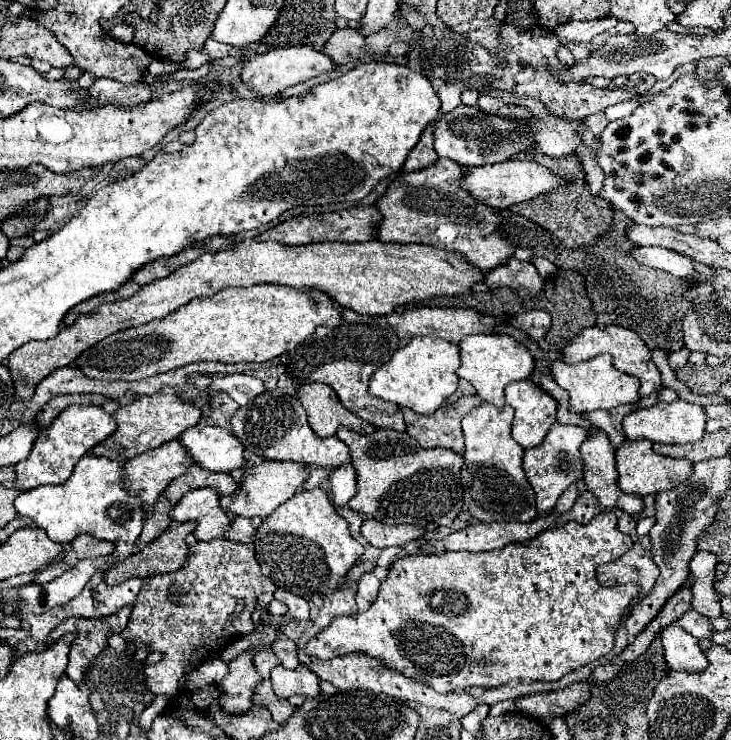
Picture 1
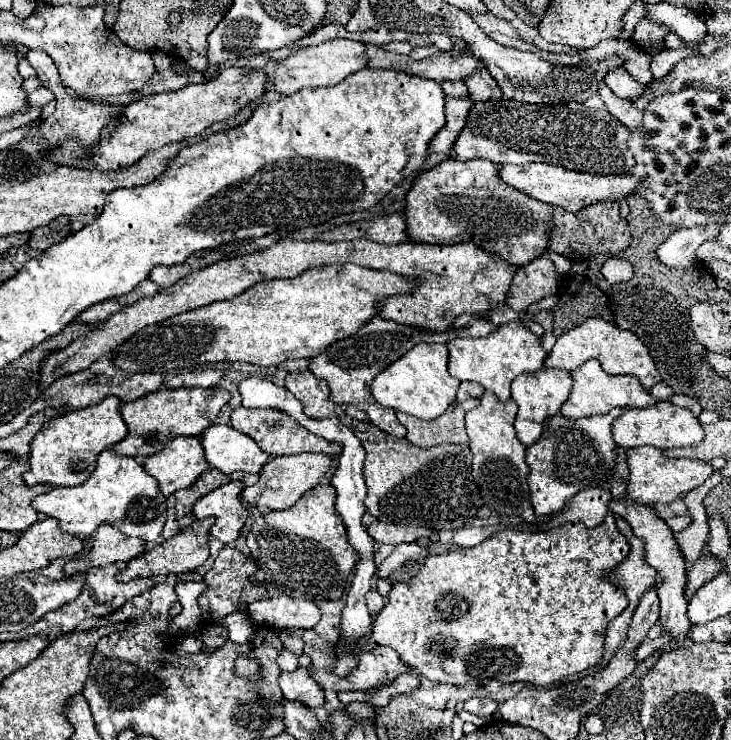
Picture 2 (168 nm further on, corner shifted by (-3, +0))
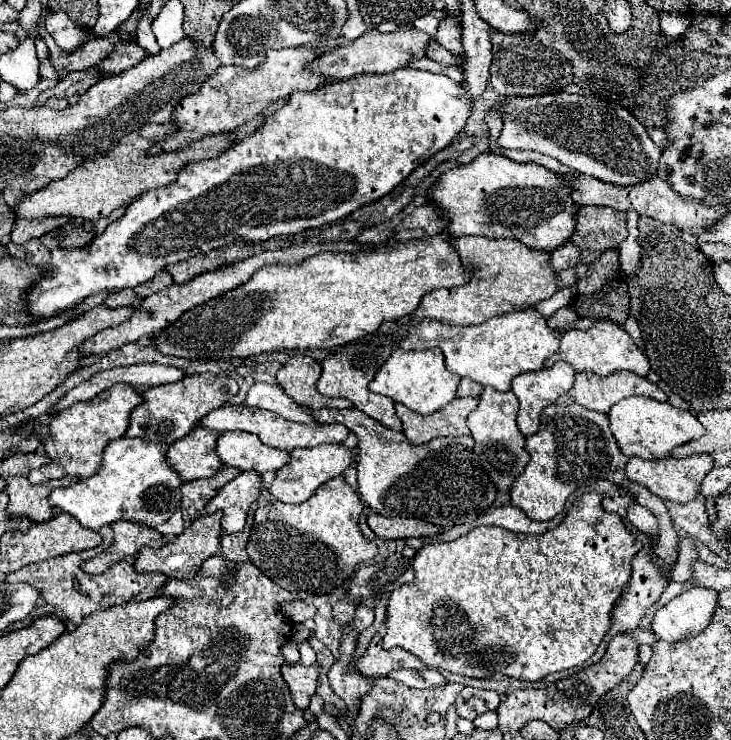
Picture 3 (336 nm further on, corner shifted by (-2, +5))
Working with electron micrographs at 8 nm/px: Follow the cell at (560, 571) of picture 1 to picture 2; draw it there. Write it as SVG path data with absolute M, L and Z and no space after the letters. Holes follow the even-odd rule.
M608 514L604 518L604 522L600 526L594 526L594 528L586 528L580 522L568 522L564 526L552 528L548 532L522 532L522 530L510 530L510 528L500 530L474 548L438 554L438 556L428 556L424 566L418 570L418 574L414 578L410 578L408 582L402 582L402 584L394 584L390 594L388 594L388 602L382 608L382 612L378 614L368 640L372 644L378 644L378 646L394 648L400 654L404 664L408 664L420 676L424 676L432 682L456 684L456 686L466 686L466 684L476 686L476 684L486 684L490 680L498 680L502 684L526 682L526 684L548 688L550 684L562 680L564 676L570 676L574 672L582 672L586 668L592 668L602 660L606 626L614 616L618 616L628 606L628 598L626 598L624 590L616 588L610 582L608 574L612 572L612 568L616 568L628 556L628 552L630 552L630 546L626 542L626 538L620 534L620 530L616 528L616 522L614 522L612 514Z

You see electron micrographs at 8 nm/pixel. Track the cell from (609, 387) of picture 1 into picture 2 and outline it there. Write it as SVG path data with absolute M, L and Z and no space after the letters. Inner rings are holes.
M590 360L586 364L582 364L578 370L572 372L572 378L574 378L572 394L560 408L560 412L564 416L570 416L570 418L608 414L612 408L624 408L624 406L646 408L646 406L656 404L656 398L646 388L642 388L638 378L634 378L634 376L610 376L602 370L598 360Z

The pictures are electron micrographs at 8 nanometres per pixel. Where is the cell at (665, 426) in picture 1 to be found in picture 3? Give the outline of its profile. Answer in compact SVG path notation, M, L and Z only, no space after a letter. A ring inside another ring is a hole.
M627 397L619 401L609 411L611 433L615 435L621 451L627 457L643 457L643 459L661 459L671 453L673 447L679 447L691 439L699 439L703 435L703 425L689 411L677 409L671 403L659 403L649 397Z

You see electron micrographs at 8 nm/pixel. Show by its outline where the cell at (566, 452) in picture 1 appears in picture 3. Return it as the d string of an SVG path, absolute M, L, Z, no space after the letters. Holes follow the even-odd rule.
M549 405L541 413L539 431L527 437L527 453L531 455L525 471L511 487L513 505L521 507L527 517L537 521L549 521L563 511L567 497L579 487L591 487L599 479L631 487L625 477L627 455L621 453L613 433L609 431L609 419L605 413L573 405Z

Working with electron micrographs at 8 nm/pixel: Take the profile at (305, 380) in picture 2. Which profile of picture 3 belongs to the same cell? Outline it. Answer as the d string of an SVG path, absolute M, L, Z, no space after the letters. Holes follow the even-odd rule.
M293 355L277 371L277 381L295 403L301 403L313 411L323 407L351 409L353 407L351 401L339 397L325 397L317 391L319 375L321 375L319 361L311 359L309 355Z

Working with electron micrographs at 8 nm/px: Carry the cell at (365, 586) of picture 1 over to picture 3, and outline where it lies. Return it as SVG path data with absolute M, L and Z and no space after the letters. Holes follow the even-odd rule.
M361 603L359 607L357 607L357 611L355 611L355 617L353 617L353 625L357 625L357 627L361 627L361 631L363 629L367 629L371 623L373 623L373 615L375 615L375 611L369 607L369 605L365 605L365 603Z

